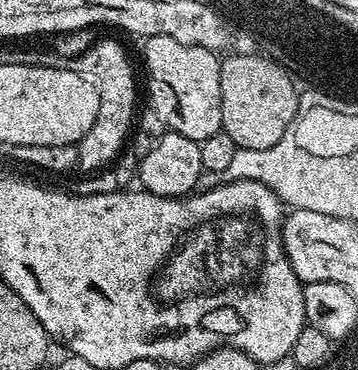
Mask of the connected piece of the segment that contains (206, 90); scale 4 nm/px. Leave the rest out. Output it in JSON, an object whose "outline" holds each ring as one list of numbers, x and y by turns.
{"outline":[[151,36,144,39,145,66,157,82,162,82,173,93,177,101,177,114,165,114,166,127,187,140,202,142,207,136,215,136,221,128,221,97,219,96,219,77,213,58,206,49,192,50,179,46,171,36]]}

